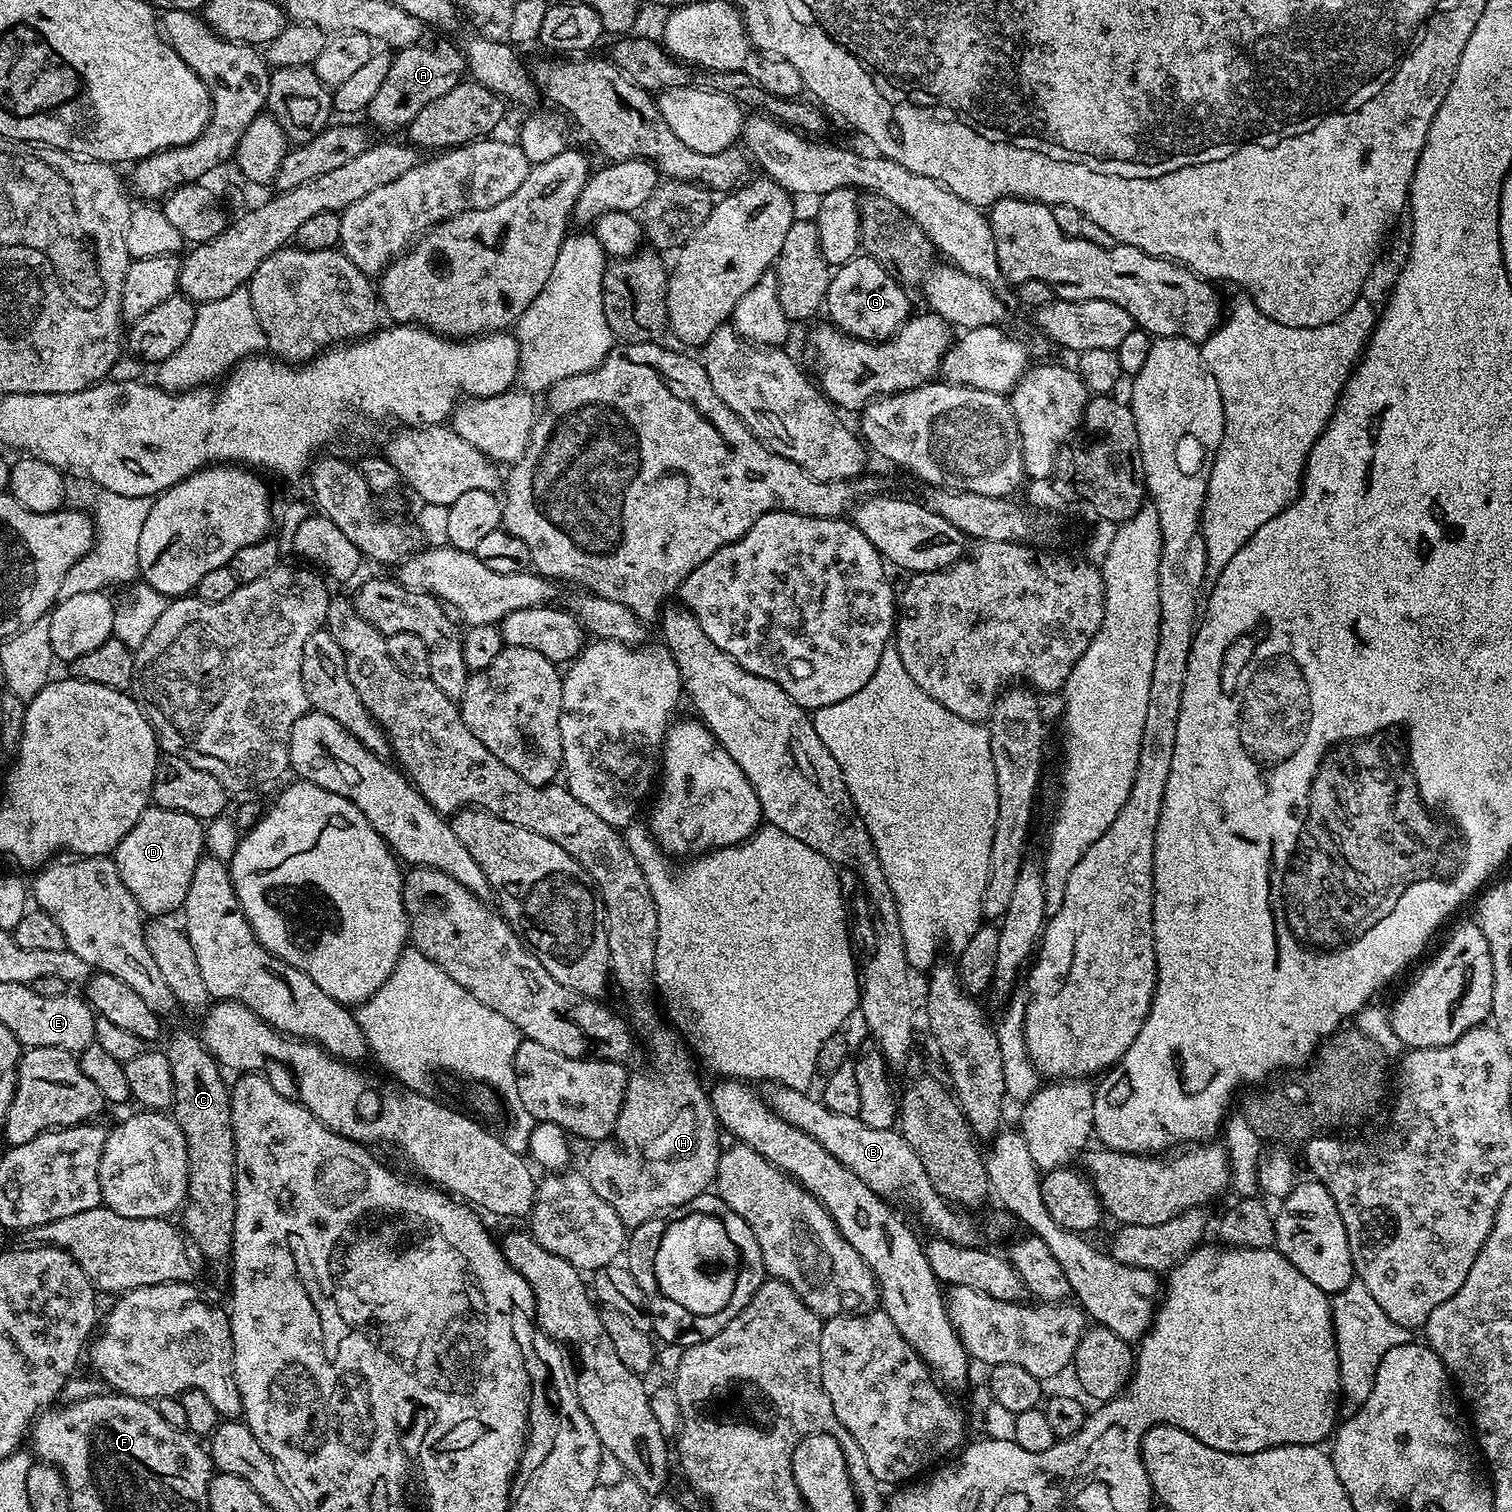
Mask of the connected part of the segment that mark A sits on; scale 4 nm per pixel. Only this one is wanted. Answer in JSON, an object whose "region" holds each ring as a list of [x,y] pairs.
{"region":[[[421,42],[412,44],[409,48],[401,48],[392,56],[390,70],[386,70],[386,78],[382,86],[378,86],[378,94],[374,94],[366,110],[369,120],[367,123],[373,129],[407,129],[408,123],[414,118],[414,114],[418,114],[418,110],[422,110],[422,106],[430,106],[434,98],[442,98],[446,90],[454,90],[454,86],[461,83],[465,76],[466,61],[459,47]]]}

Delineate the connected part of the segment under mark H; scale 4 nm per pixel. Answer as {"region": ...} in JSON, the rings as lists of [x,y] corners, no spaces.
{"region":[[[329,599],[328,602],[328,618],[326,621],[326,631],[334,638],[334,642],[338,642],[338,646],[342,650],[342,654],[346,658],[346,670],[350,674],[350,682],[354,682],[354,690],[358,690],[358,698],[362,698],[362,706],[366,706],[366,710],[370,710],[372,717],[377,720],[380,727],[384,729],[384,733],[388,736],[388,742],[391,751],[396,752],[396,756],[400,759],[399,765],[403,768],[409,780],[416,785],[416,789],[422,794],[422,798],[426,798],[426,802],[434,811],[441,814],[455,814],[462,808],[469,806],[480,808],[483,812],[494,814],[498,818],[502,818],[506,822],[514,822],[514,826],[522,826],[534,830],[534,834],[542,834],[542,838],[550,838],[550,842],[558,842],[558,846],[562,846],[562,850],[566,850],[566,854],[570,854],[581,864],[586,870],[586,874],[590,874],[590,878],[596,884],[596,892],[600,895],[600,901],[604,907],[604,921],[606,922],[606,942],[610,946],[610,966],[611,977],[624,990],[624,1000],[628,1003],[627,1019],[630,1021],[631,1027],[637,1033],[644,1035],[644,1044],[648,1047],[648,1068],[652,1072],[635,1072],[633,1071],[628,1078],[628,1084],[624,1088],[624,1101],[620,1107],[620,1113],[616,1119],[616,1124],[612,1128],[612,1135],[606,1139],[593,1143],[592,1148],[588,1152],[588,1161],[582,1167],[583,1175],[587,1176],[590,1186],[594,1186],[594,1194],[598,1194],[598,1198],[602,1198],[602,1202],[610,1202],[610,1206],[614,1206],[614,1214],[618,1214],[618,1218],[622,1218],[625,1229],[631,1230],[637,1228],[640,1224],[647,1224],[655,1216],[661,1215],[669,1206],[685,1204],[691,1200],[703,1197],[703,1192],[713,1187],[716,1179],[716,1171],[718,1170],[718,1162],[722,1151],[722,1143],[720,1144],[720,1136],[722,1137],[722,1129],[716,1119],[716,1112],[712,1108],[712,1097],[707,1087],[700,1085],[698,1077],[692,1073],[692,1060],[689,1049],[680,1045],[681,1037],[667,1023],[660,1024],[660,1016],[655,1012],[656,1000],[658,1001],[658,989],[654,979],[656,975],[656,943],[658,942],[658,910],[654,910],[654,898],[650,898],[650,886],[646,886],[646,878],[642,878],[642,870],[638,870],[638,862],[634,862],[634,854],[630,854],[628,843],[624,841],[623,835],[617,829],[611,828],[606,822],[602,822],[602,818],[598,818],[598,814],[594,814],[594,810],[590,810],[587,806],[582,806],[582,802],[578,802],[578,798],[574,798],[574,794],[570,794],[567,787],[561,786],[559,783],[553,782],[544,785],[543,788],[538,786],[530,786],[530,782],[526,782],[526,778],[521,778],[518,774],[514,774],[514,770],[510,770],[510,766],[506,766],[502,762],[498,762],[498,758],[494,758],[494,754],[490,754],[490,750],[486,750],[486,746],[482,746],[482,742],[478,742],[478,738],[474,738],[474,734],[470,734],[470,726],[466,726],[466,722],[462,722],[460,717],[460,709],[457,701],[451,700],[446,694],[442,694],[442,690],[438,690],[438,686],[433,680],[426,676],[411,676],[410,674],[402,674],[402,670],[398,670],[398,666],[394,666],[394,662],[390,659],[390,650],[386,650],[387,636],[383,636],[374,626],[370,626],[370,622],[366,622],[366,618],[362,618],[358,614],[355,603],[351,599],[336,600]]]}

